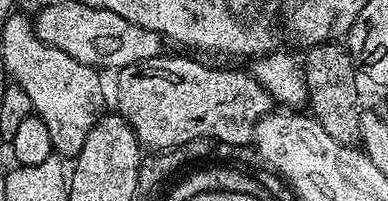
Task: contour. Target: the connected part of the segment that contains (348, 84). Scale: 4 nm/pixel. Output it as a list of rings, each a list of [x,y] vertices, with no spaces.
[[[338,42],[317,44],[309,49],[305,56],[306,94],[311,115],[336,142],[357,147],[361,143],[360,116],[363,109],[358,90],[360,76],[355,69],[349,48]]]

